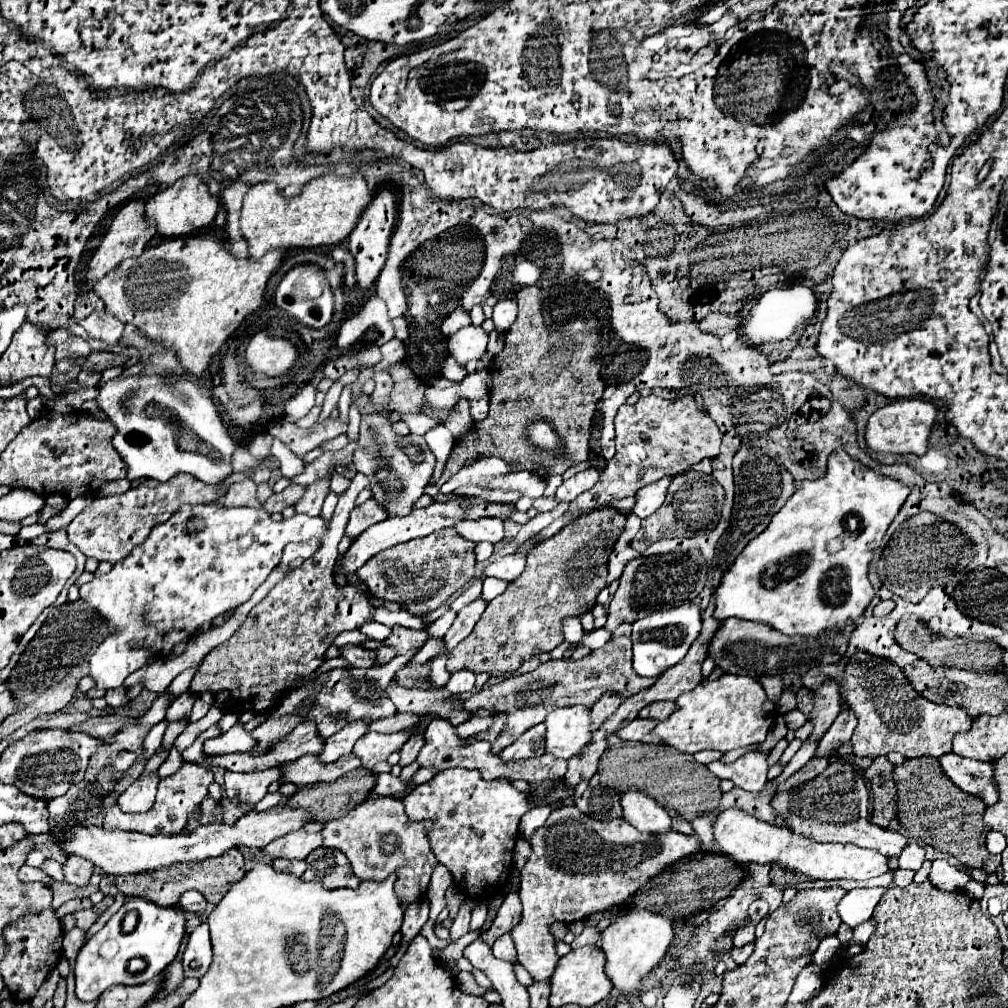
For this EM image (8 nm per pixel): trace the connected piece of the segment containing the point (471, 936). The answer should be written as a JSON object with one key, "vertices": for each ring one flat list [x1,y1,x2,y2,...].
{"vertices":[[481,930,471,931,444,950,434,949,433,955,442,962,455,961,463,956,464,948,481,935]]}

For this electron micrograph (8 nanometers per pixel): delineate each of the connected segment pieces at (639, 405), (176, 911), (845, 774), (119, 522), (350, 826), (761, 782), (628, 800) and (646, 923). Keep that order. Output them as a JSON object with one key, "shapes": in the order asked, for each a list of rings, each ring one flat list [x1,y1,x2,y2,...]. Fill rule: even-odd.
{"shapes":[[[654,394,640,398,634,406,624,404,616,414,616,456,602,470,600,482,580,494,568,512,590,512,618,498,636,496,636,492,666,476,676,476,690,470,704,458,714,458,720,452,722,434,716,422,696,406,692,396,664,400]],[[132,898,128,900,106,924,104,928,94,934,78,952,76,962,74,962,74,976,76,976,76,998,90,1002,98,998,104,990,108,990,114,984,144,984,150,978,158,976,178,954,180,942,186,934,186,916,180,908,164,908,158,904,150,904,148,900],[136,910,138,912,138,926,134,932,124,934,122,932,122,920,124,914],[132,958,142,958,146,962,144,972,132,974,128,972,128,962]],[[834,760,814,780,794,790,776,792,770,804,774,808,778,826,786,826,794,834,812,836,812,840,876,848,884,856,900,856,908,846,906,836,892,830,886,832,884,828,868,822,868,786,860,768,848,760]],[[178,474,170,478,168,482,156,482,146,480,138,488,130,488,126,494,120,496,108,496,108,498,96,498,92,504,88,504,68,526,68,538,72,544,76,544,88,558,96,560,108,560,112,564,124,560,134,546,146,540,154,524,164,522,170,518,182,504,204,504,214,502,224,492,218,492,218,486,202,484,190,474]],[[372,796,366,800,366,804,356,806,346,816,326,822,322,836,326,848,336,848,348,856,356,878,384,880,390,872,398,872,400,878,398,898,404,904,412,904,424,898,430,876,438,862,434,860,426,836,426,822,410,820,404,812,402,800]],[[752,750,744,756,740,756,732,764,722,764,722,762,710,762,708,768,718,776,718,778,728,778,742,790,750,792,762,792,766,782,768,782,768,754,762,750]],[[630,788,628,792,622,792,620,804,624,810,624,818,636,830,658,832,658,834,664,834,670,830,670,816,654,798,642,794,640,790]],[[628,910,618,914,608,928,602,930,602,952,606,954,606,974,614,982,614,988,630,998,638,998,640,980,660,964,664,958,672,938,674,938,674,926,672,920,654,914,650,910]]]}

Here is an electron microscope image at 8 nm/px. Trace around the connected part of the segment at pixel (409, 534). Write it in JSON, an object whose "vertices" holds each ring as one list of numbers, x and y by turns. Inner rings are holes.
{"vertices":[[474,498,468,506,462,506,460,502,456,500,450,500,450,502,434,502,430,504,428,508,422,508,422,510,414,510,406,516,388,516,386,520,378,522,378,524,372,524,368,530,364,530,360,534,358,540,352,542,352,546,348,548,348,552,344,554,342,558,342,564,340,564,340,574,354,574,362,564,366,564,374,554,386,550,386,548,392,548,396,544,402,544,402,542,408,542,408,540,414,540,414,538,424,538,436,530,442,530,442,528,448,528,448,526,454,526,458,524,460,520,478,520,478,518,500,518,500,520,506,520,512,512,516,510,514,504,494,504,494,502,488,502,488,500,482,500,482,498]]}

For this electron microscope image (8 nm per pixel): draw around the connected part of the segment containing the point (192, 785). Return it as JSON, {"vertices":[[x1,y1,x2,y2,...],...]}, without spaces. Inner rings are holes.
{"vertices":[[186,762,176,774,160,780,154,806,148,812,126,814,126,812,122,812,118,808,118,804,114,804,114,806,110,806,110,810,108,810,106,818,104,818,104,826,106,828,134,830,134,832,142,832,142,834,162,834,162,832,180,834,180,832,184,832,188,818,198,814,198,806,204,800,204,796,208,794,208,786,212,782,214,782,214,774,206,766]]}

